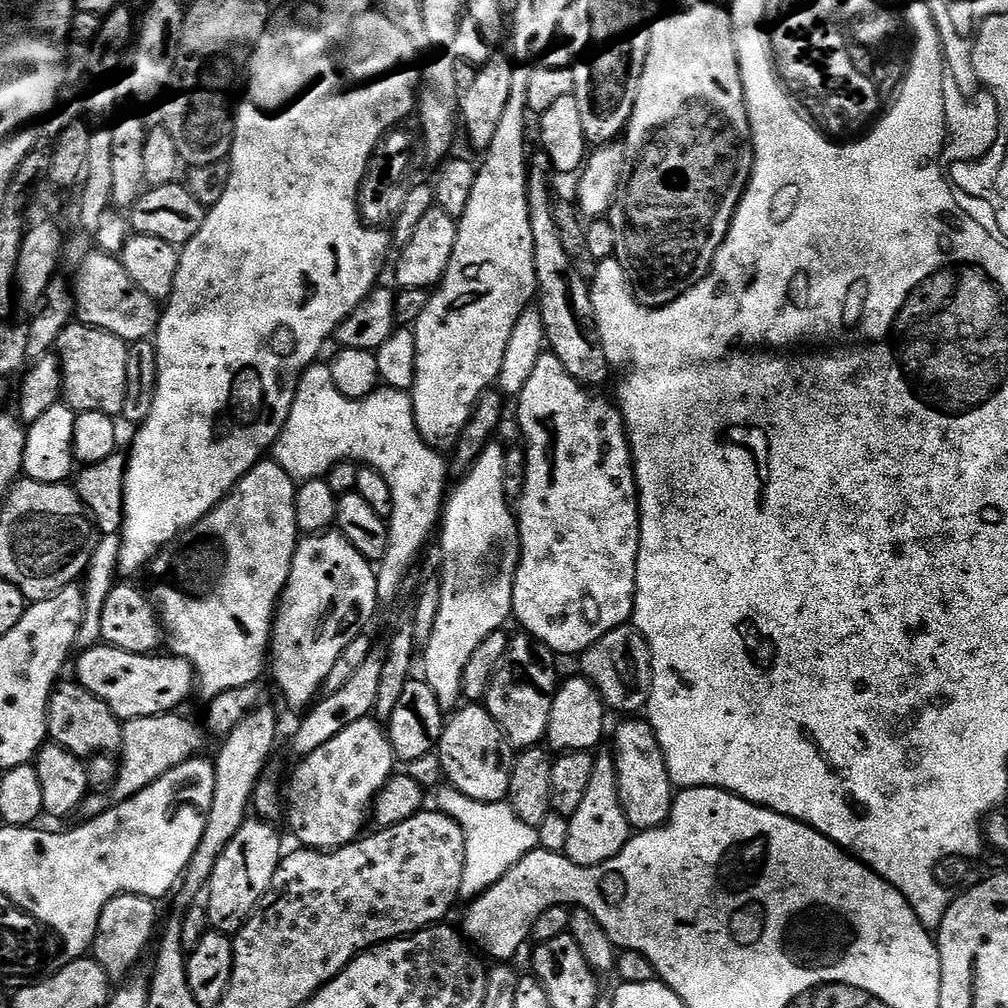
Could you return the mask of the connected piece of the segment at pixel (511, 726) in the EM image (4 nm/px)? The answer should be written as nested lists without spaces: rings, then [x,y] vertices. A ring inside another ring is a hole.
[[[527,634],[513,635],[502,662],[496,667],[488,692],[482,704],[498,722],[504,732],[504,739],[513,749],[523,750],[537,747],[547,737],[550,722],[550,706],[556,696],[558,679],[551,668],[554,654],[546,645]]]

